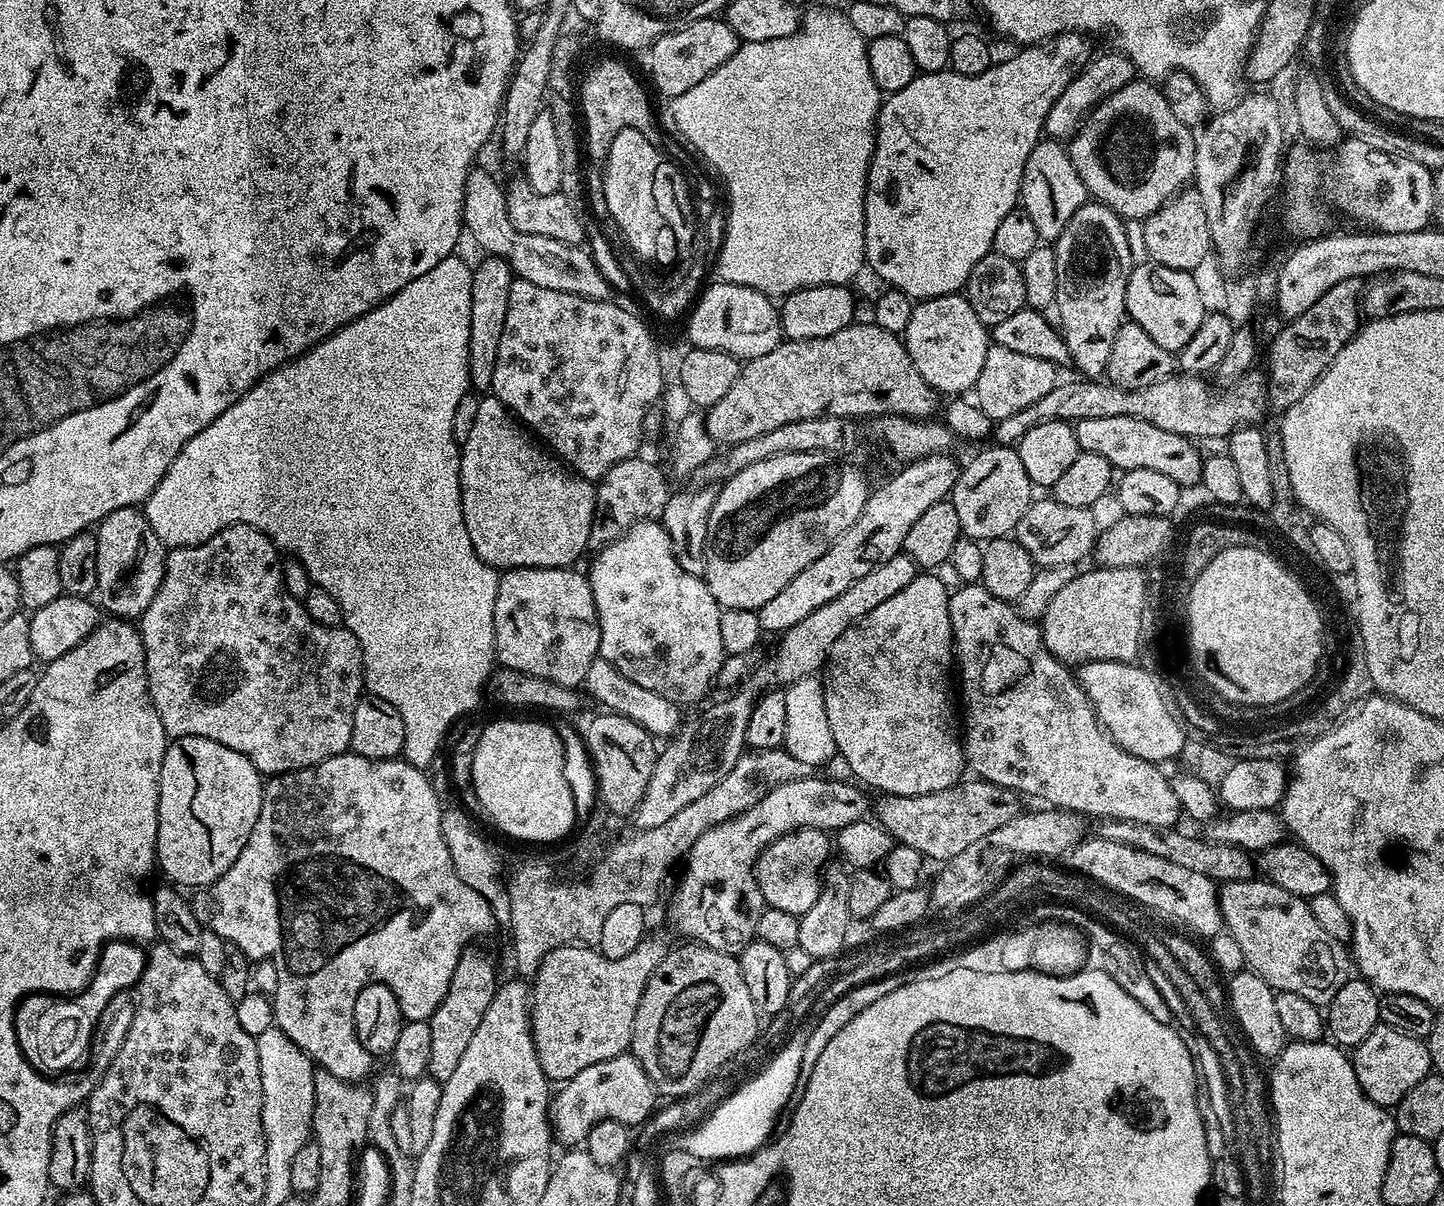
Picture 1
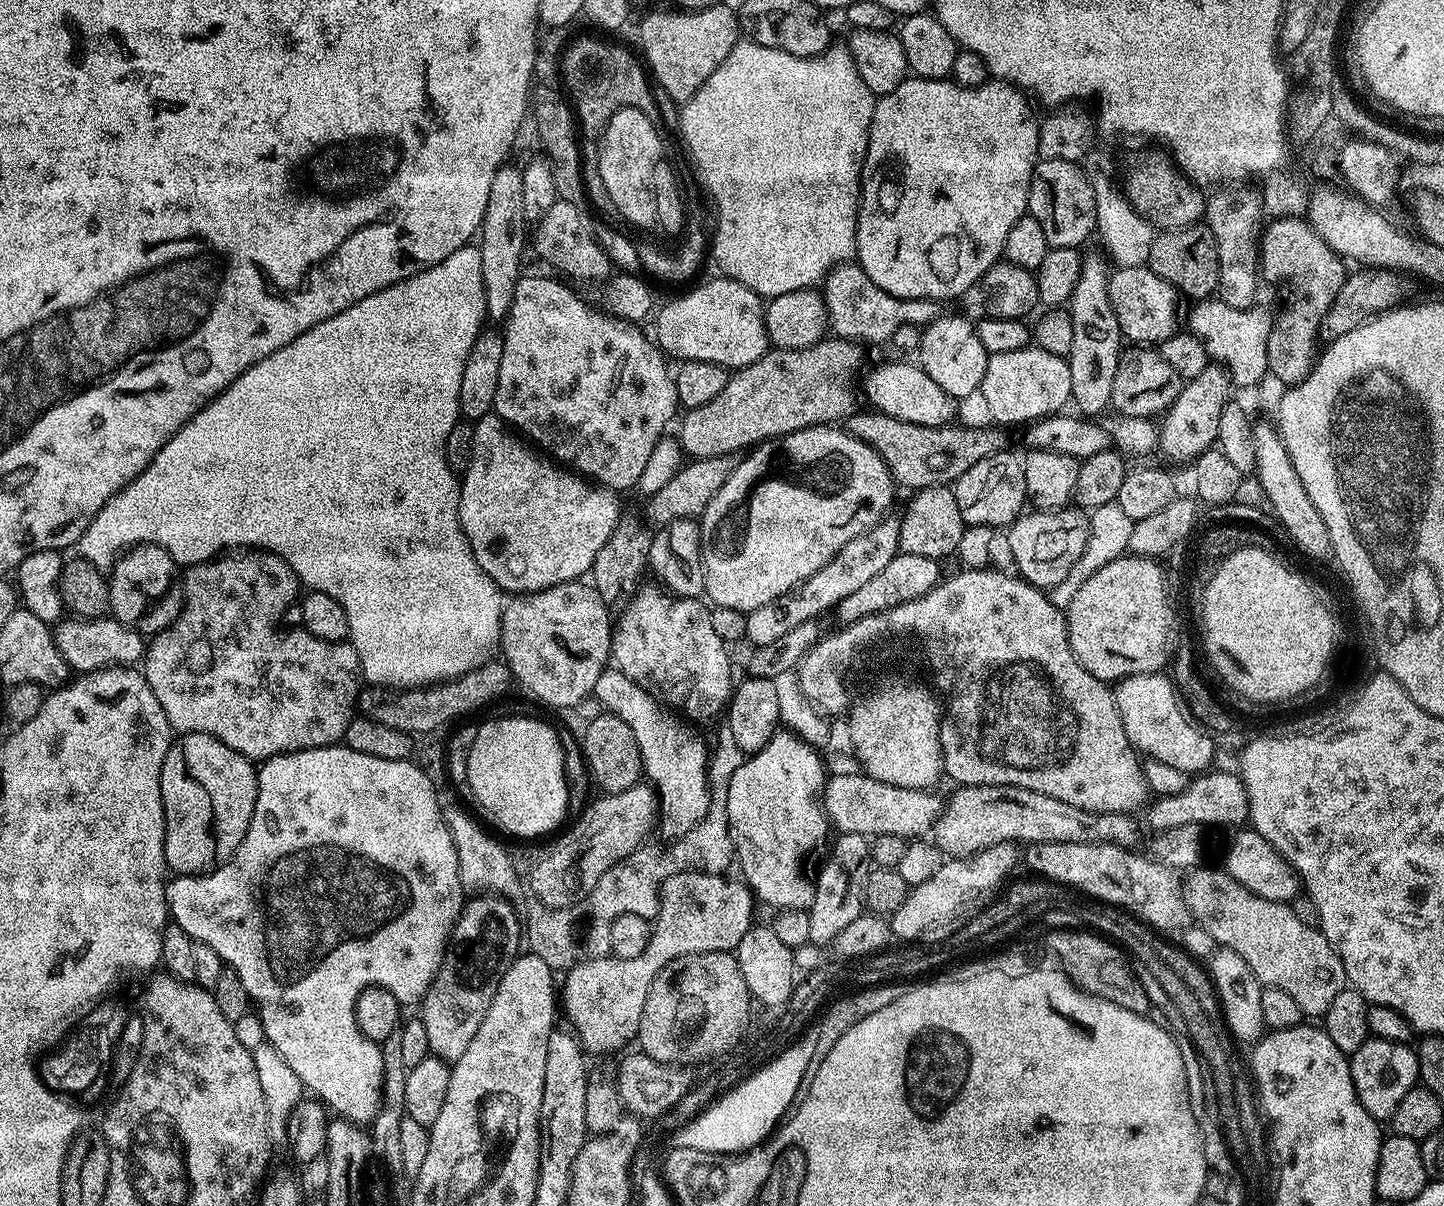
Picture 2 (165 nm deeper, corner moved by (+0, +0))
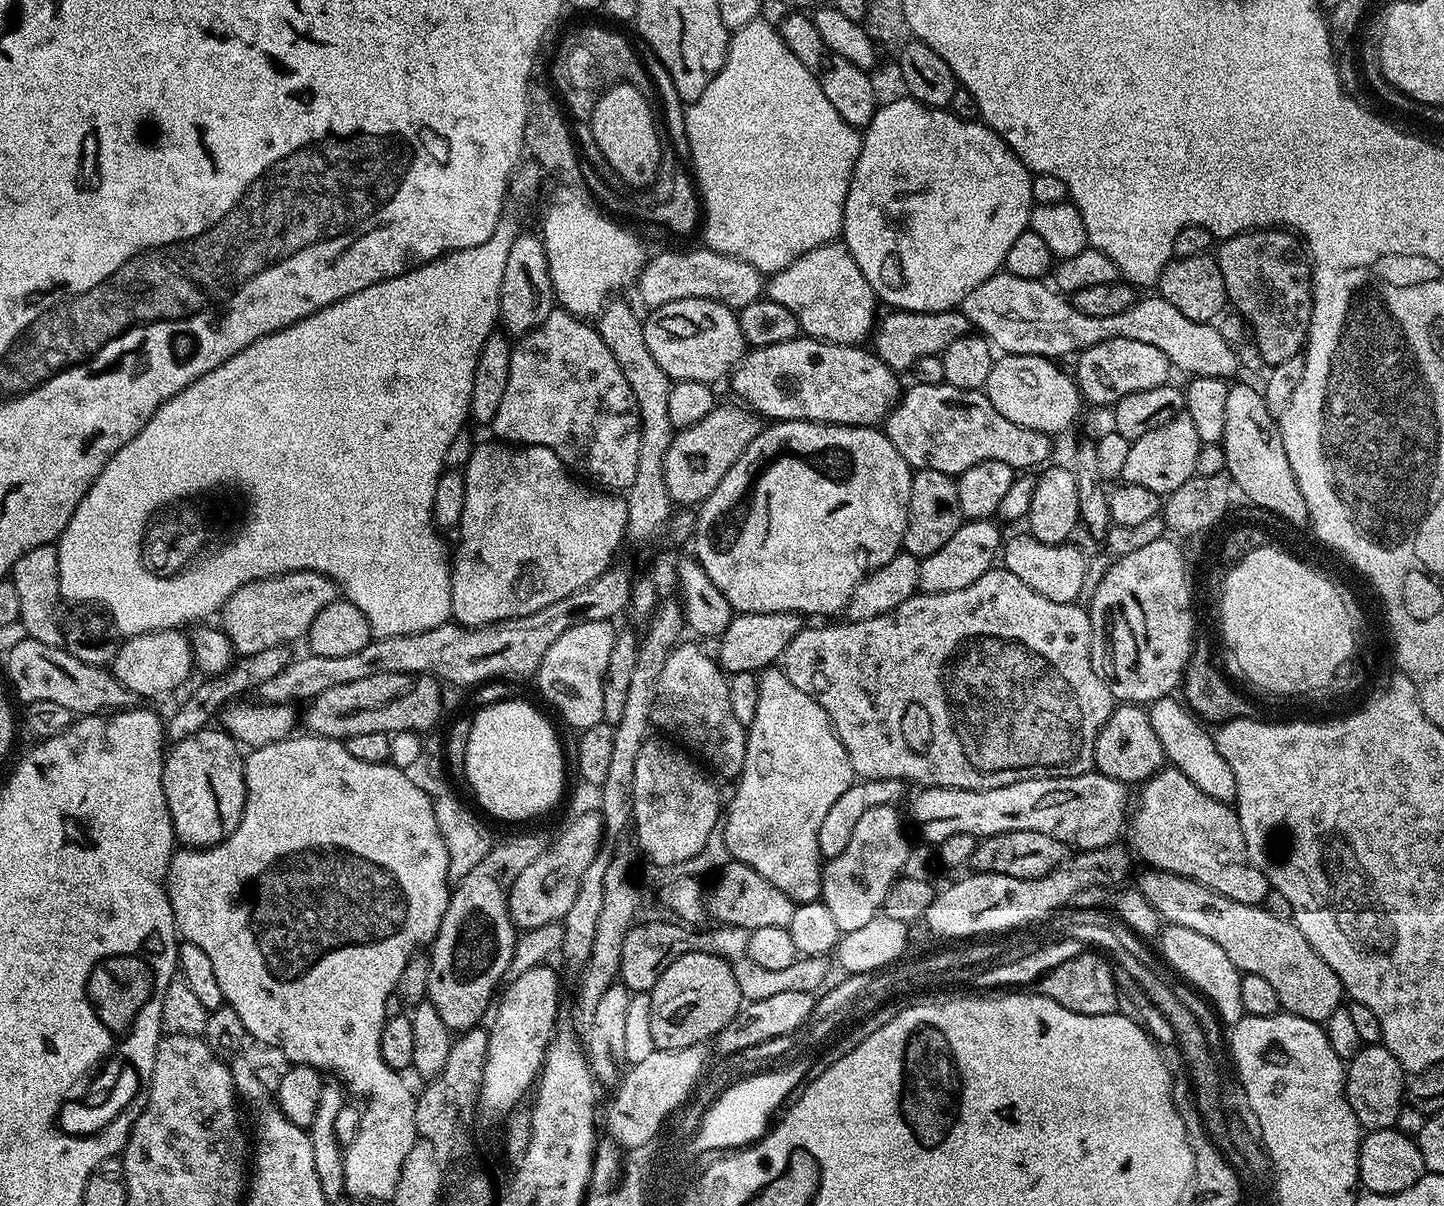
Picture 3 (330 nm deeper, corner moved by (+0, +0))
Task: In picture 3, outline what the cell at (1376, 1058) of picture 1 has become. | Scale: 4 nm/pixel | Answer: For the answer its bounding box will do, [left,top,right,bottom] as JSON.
[1344,1043,1406,1132]

